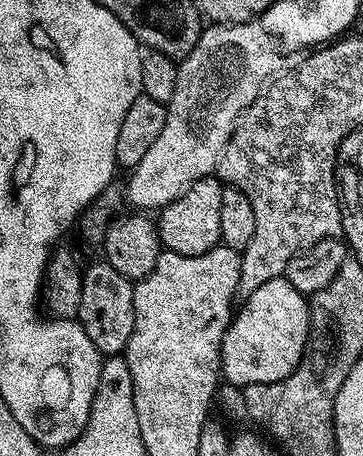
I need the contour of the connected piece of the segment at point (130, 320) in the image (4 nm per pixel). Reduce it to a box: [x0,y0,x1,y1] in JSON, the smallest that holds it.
[76,262,135,357]

